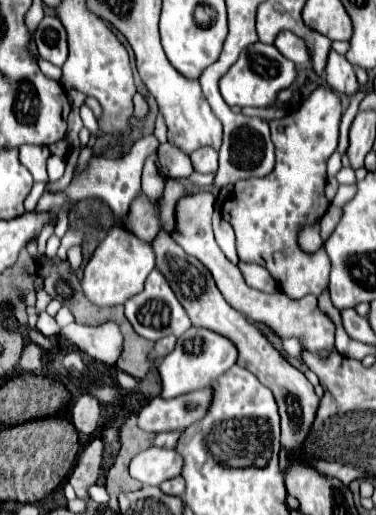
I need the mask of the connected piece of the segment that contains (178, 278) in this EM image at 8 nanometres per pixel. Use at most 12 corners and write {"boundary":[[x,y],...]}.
{"boundary":[[166,232],[156,266],[192,326],[232,340],[272,390],[282,446],[298,452],[318,396]]}

